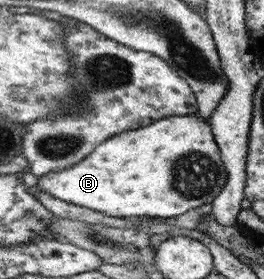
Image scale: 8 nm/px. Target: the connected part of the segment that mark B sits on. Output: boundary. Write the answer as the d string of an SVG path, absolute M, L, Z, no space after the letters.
M196 113L166 117L142 128L115 134L108 138L108 142L101 142L83 161L67 169L38 177L38 183L28 188L28 191L32 195L36 192L47 192L46 194L52 194L54 198L60 198L68 204L89 208L112 217L158 217L172 221L174 217L188 212L190 208L215 201L227 180L226 163L215 141L211 123Z

